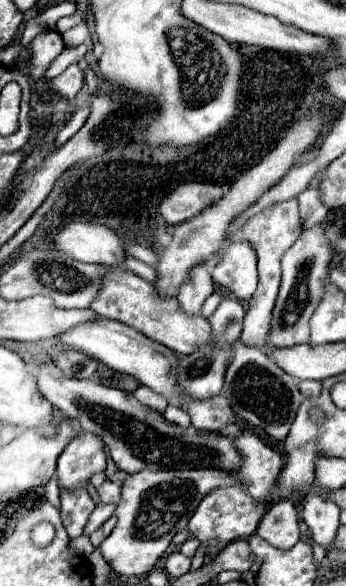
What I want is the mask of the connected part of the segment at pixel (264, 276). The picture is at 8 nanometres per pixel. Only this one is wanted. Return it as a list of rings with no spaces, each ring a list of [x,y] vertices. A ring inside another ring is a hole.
[[[292,197],[288,201],[280,201],[280,203],[266,207],[264,211],[260,211],[252,219],[248,219],[246,225],[230,237],[232,243],[248,241],[252,245],[252,249],[256,251],[256,257],[258,257],[258,279],[260,281],[258,281],[256,293],[250,299],[250,305],[248,305],[250,309],[246,311],[244,329],[242,329],[242,337],[240,337],[246,345],[262,347],[266,343],[266,337],[268,337],[268,331],[270,331],[272,309],[276,305],[276,297],[278,297],[278,289],[280,289],[280,257],[282,257],[282,251],[286,251],[286,247],[290,247],[294,243],[294,239],[300,235],[298,225],[300,225],[298,199]]]

